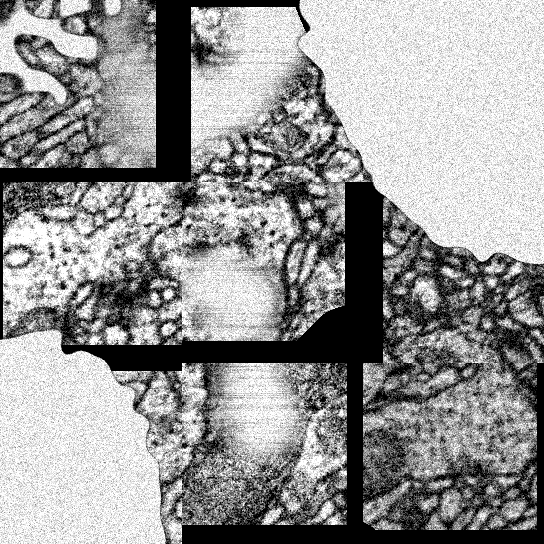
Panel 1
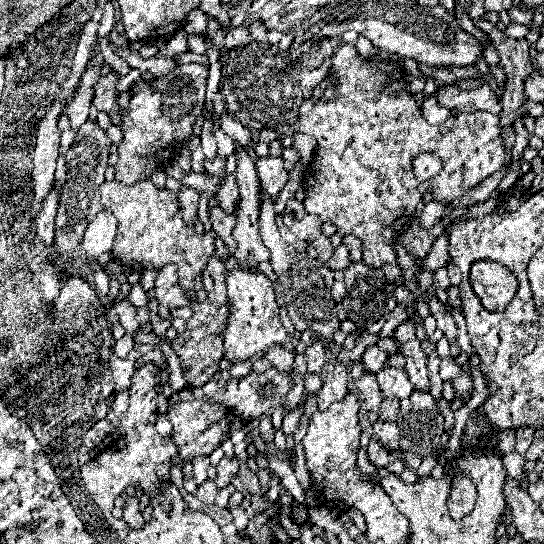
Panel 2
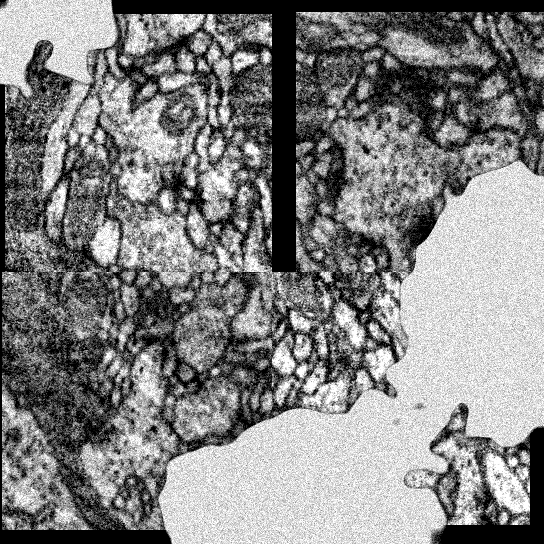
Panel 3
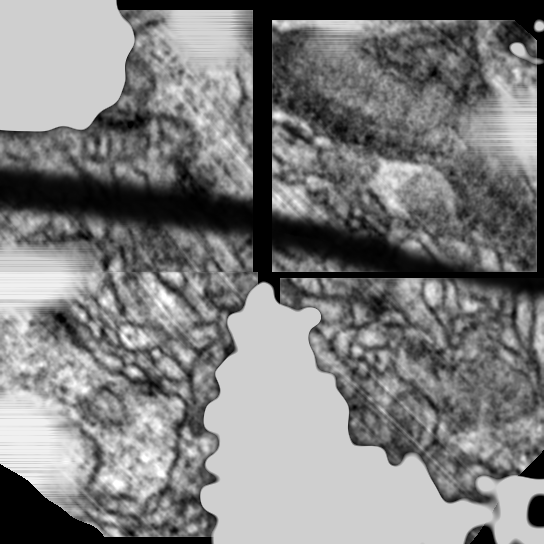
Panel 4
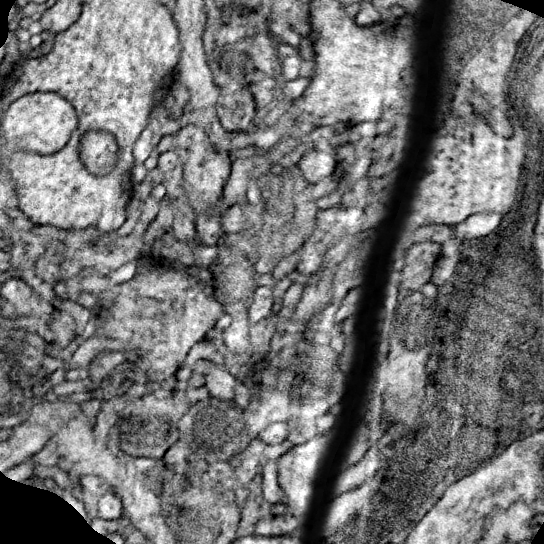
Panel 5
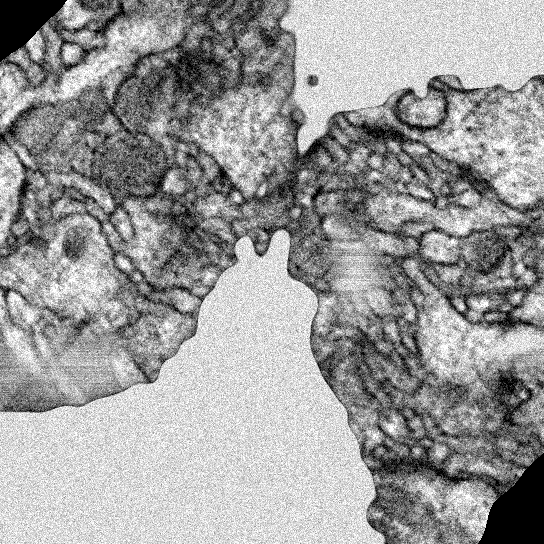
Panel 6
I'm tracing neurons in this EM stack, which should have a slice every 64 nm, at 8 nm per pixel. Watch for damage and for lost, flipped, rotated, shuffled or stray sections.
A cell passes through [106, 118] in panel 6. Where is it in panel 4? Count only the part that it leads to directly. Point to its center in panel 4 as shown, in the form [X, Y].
[431, 389]

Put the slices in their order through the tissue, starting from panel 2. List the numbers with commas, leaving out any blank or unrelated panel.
2, 3, 6, 5, 4, 1

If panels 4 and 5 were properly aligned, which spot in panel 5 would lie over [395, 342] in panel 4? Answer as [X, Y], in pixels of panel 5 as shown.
[217, 403]

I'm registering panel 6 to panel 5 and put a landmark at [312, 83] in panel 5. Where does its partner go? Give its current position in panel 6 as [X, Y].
[460, 315]

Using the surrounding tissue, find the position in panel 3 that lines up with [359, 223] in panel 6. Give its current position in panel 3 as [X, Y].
[351, 290]

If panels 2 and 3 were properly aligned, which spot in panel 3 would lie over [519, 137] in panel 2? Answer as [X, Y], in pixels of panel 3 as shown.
[543, 149]

